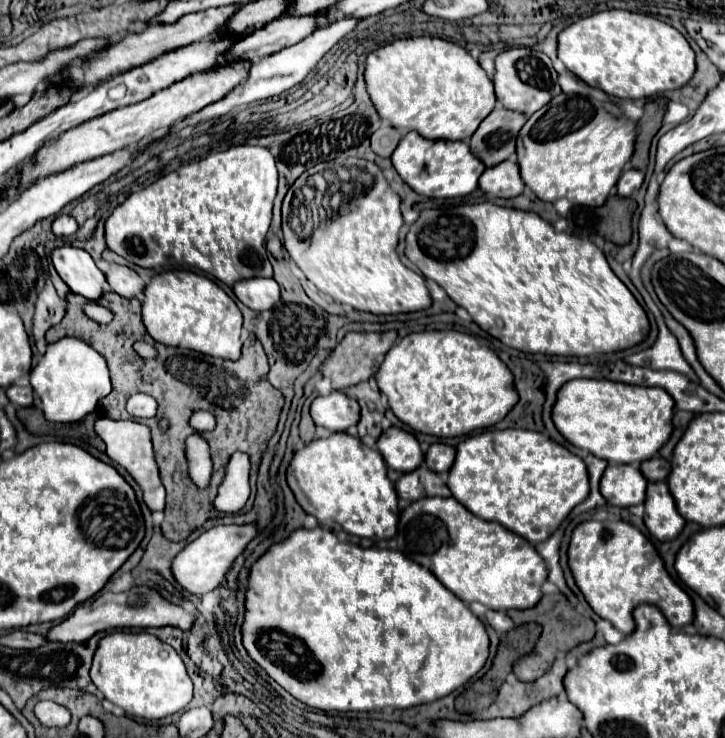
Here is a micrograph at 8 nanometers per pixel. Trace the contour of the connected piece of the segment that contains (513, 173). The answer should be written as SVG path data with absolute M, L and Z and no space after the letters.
M507 159L495 167L485 169L485 173L479 179L479 189L483 193L489 193L493 197L517 197L523 191L523 181L519 177L519 167L515 161Z

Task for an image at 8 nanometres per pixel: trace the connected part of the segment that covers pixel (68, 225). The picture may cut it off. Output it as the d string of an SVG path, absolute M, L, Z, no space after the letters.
M57 215L57 219L53 221L53 233L57 237L69 237L79 229L79 223L73 215Z

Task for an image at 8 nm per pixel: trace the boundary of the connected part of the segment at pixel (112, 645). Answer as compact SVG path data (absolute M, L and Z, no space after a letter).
M107 633L95 651L91 679L95 687L113 705L121 707L129 717L165 719L181 713L193 699L193 681L177 651L149 633Z

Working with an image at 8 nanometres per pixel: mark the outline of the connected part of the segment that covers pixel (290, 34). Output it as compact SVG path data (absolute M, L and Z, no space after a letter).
M313 15L309 17L279 17L269 25L255 29L245 35L241 41L235 41L229 51L217 61L217 65L233 63L233 61L253 61L257 57L265 57L269 53L277 53L283 47L295 45L315 31Z

